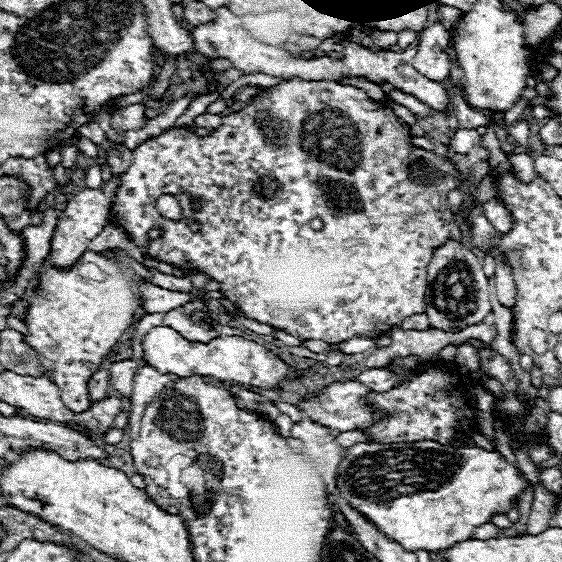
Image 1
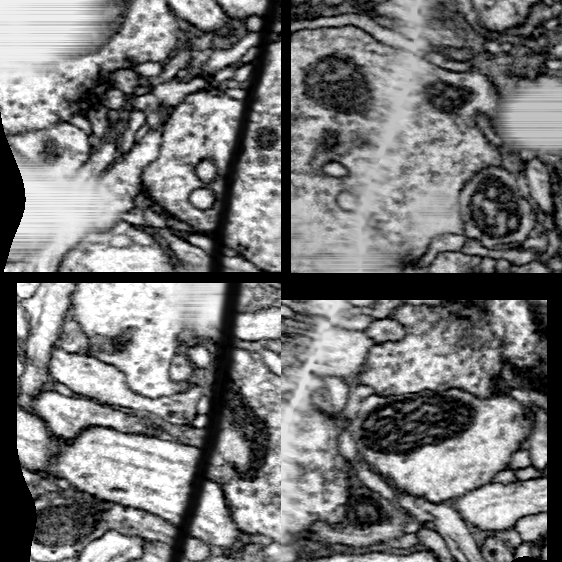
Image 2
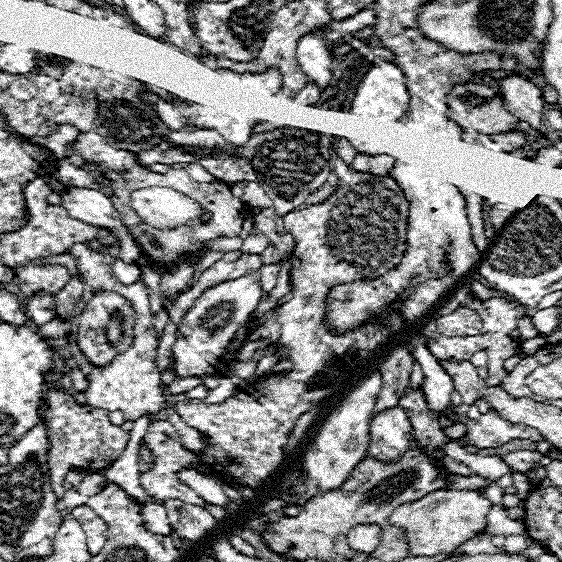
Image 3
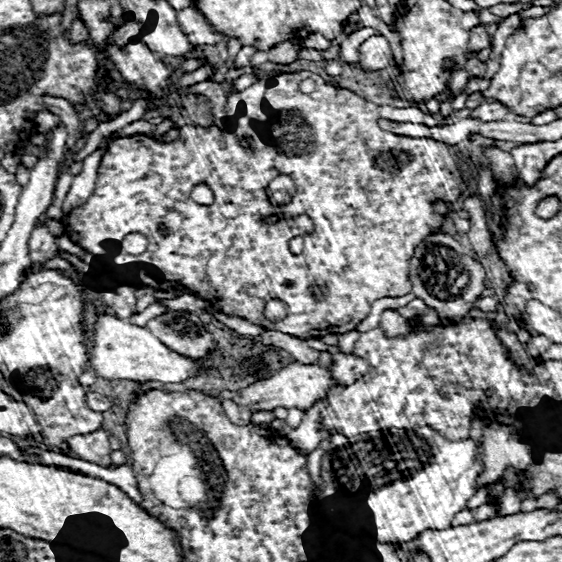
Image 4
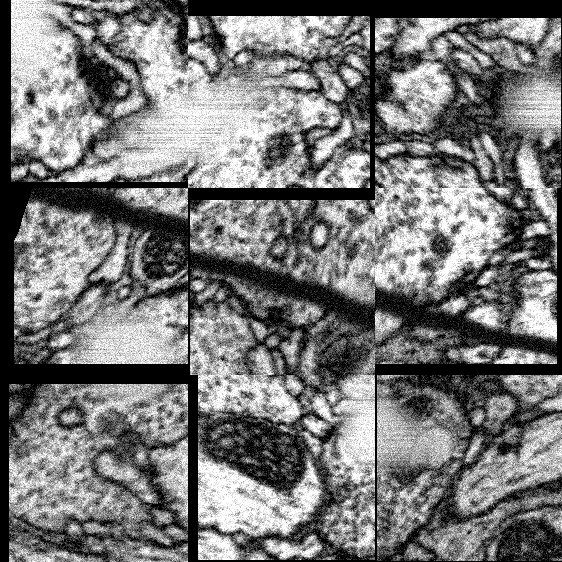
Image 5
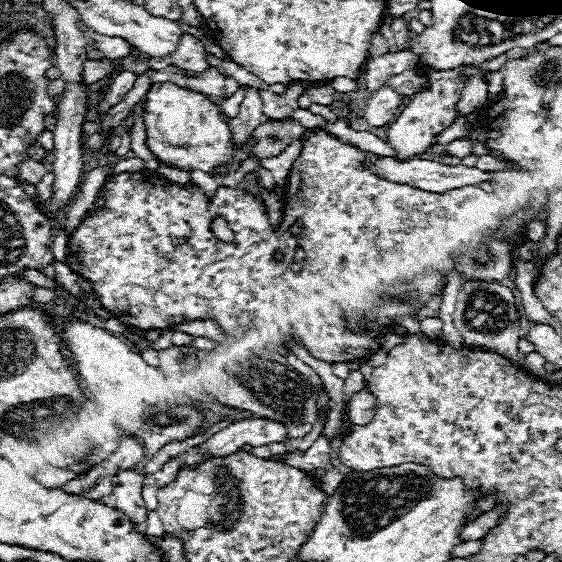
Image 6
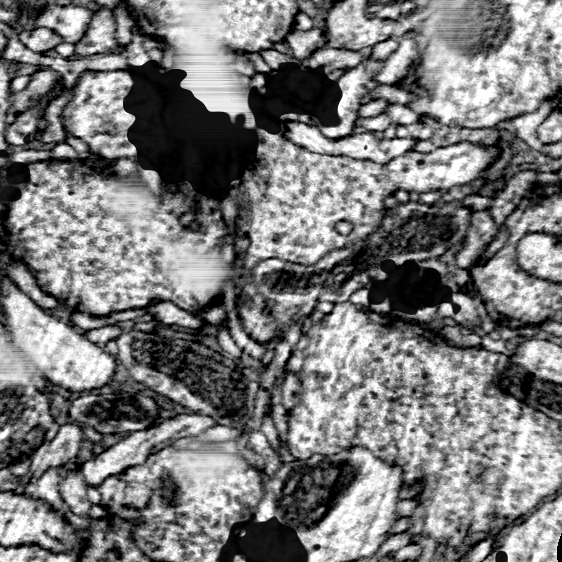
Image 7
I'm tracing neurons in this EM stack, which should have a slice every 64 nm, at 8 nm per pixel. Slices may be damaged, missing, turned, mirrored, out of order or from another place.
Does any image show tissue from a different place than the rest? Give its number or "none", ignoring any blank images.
3

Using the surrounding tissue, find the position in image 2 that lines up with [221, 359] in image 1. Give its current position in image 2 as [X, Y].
[248, 321]

